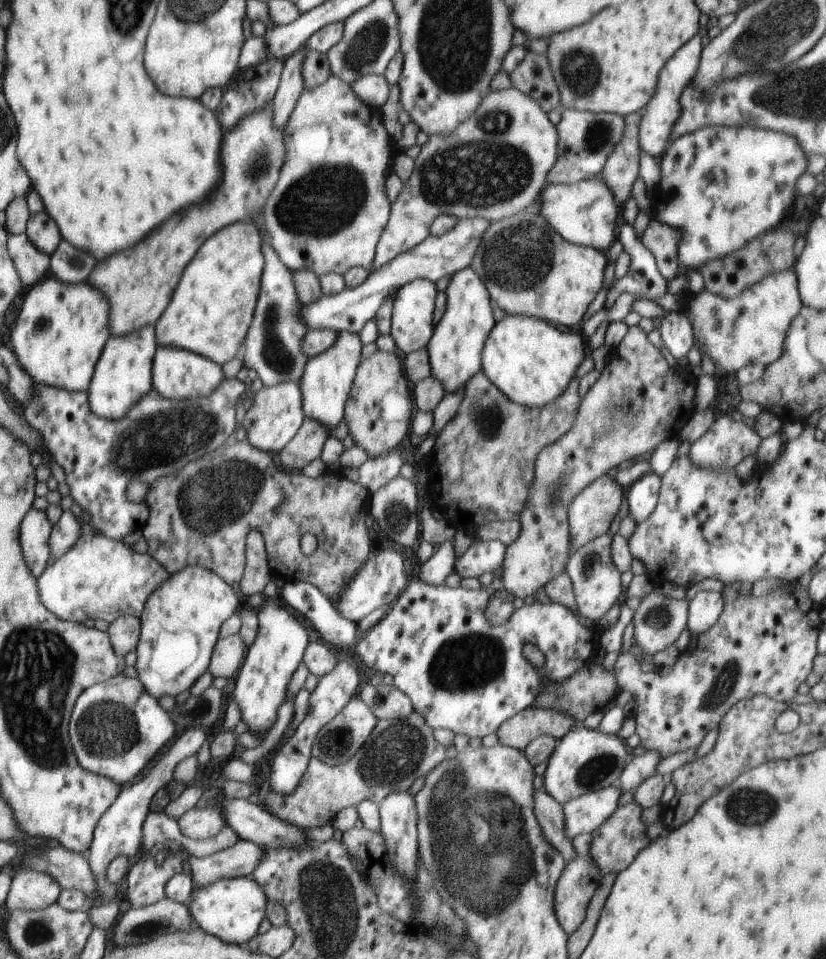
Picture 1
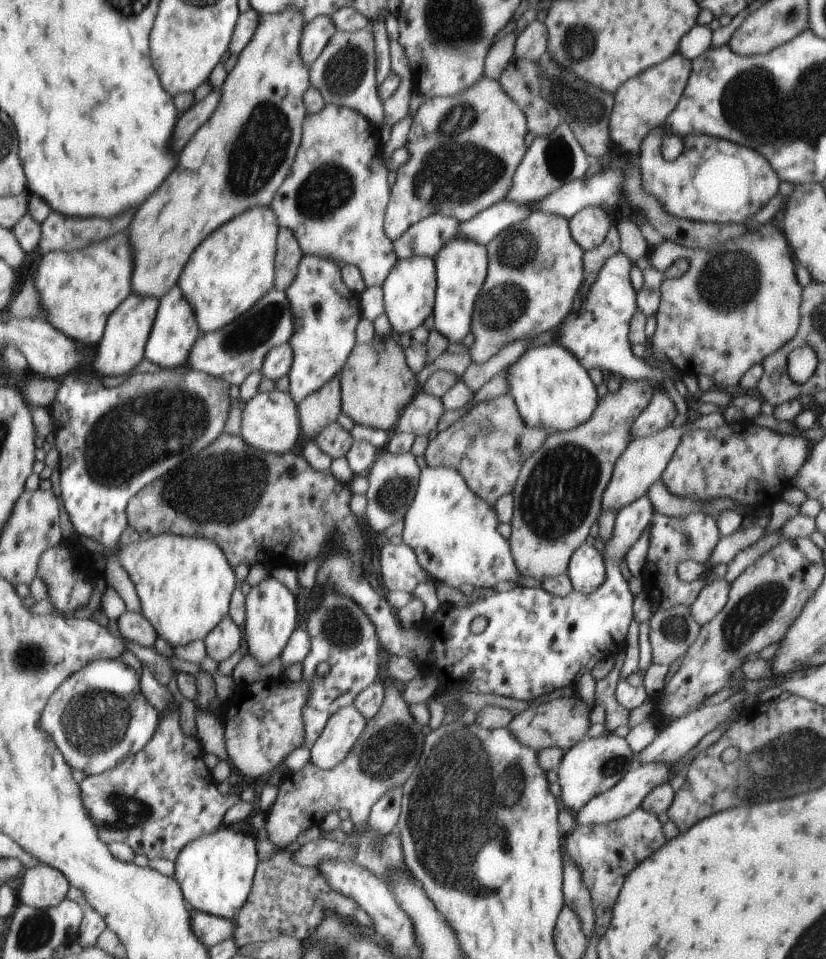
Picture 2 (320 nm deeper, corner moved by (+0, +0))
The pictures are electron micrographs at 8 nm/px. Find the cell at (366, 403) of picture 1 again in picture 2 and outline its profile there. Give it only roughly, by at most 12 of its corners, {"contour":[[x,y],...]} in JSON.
{"contour":[[395,336],[353,346],[341,410],[387,431],[419,391]]}

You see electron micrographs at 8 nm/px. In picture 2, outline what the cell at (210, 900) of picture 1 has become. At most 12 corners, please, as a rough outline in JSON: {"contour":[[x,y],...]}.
{"contour":[[222,826],[189,842],[173,877],[194,911],[233,920],[257,839]]}

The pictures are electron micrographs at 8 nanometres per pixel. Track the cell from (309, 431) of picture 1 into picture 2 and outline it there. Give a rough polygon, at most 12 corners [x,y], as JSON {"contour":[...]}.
{"contour":[[340,373],[297,404],[309,439],[342,411]]}

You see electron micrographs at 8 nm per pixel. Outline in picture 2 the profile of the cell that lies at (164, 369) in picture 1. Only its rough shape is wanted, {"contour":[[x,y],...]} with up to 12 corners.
{"contour":[[176,283],[159,300],[144,358],[182,367],[200,334]]}

